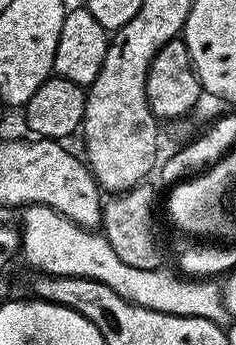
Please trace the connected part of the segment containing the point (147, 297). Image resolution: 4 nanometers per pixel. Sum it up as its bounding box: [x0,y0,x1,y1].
[20,205,162,308]

